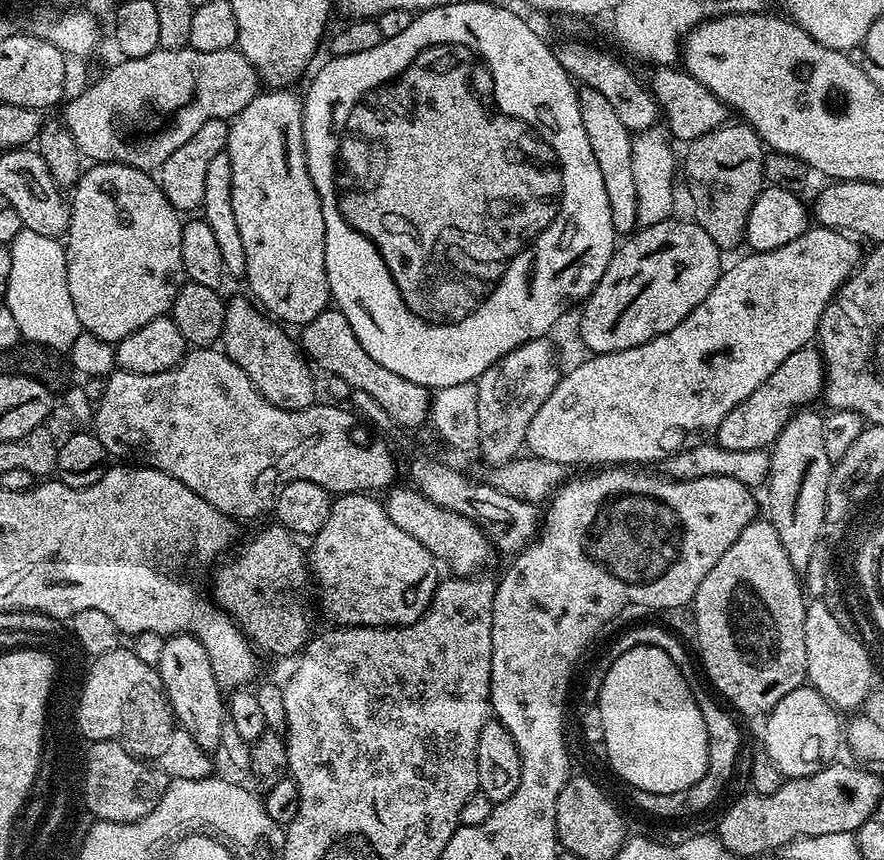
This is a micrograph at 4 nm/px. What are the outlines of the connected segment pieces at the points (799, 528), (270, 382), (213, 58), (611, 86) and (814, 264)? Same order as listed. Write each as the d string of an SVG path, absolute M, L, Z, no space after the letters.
M797 410L782 426L782 430L776 435L776 441L770 445L770 470L766 481L768 488L768 512L766 518L778 530L778 538L782 541L782 550L786 550L786 558L790 558L790 566L796 568L797 573L802 574L810 562L810 553L822 531L822 526L829 519L828 483L830 482L834 462L826 454L826 446L822 439L822 426L824 416L821 413L808 412L812 410Z
M247 295L244 296L227 301L222 350L230 359L238 362L242 370L246 370L246 378L250 378L262 398L274 406L289 408L293 412L317 403L316 380L312 377L314 368L298 347L297 341L293 337L291 340L273 317L261 311Z
M159 47L155 52L146 54L146 58L121 59L119 63L101 80L94 81L85 92L78 93L72 101L69 99L63 105L62 122L79 146L81 157L97 164L125 164L149 174L155 173L162 162L166 162L178 146L190 142L190 138L194 138L206 122L231 121L258 94L256 67L237 47L205 52L190 47L178 50Z
M564 42L561 48L555 49L558 62L562 66L562 70L566 70L573 81L579 82L583 87L593 88L610 101L610 106L614 106L614 110L618 113L618 118L628 127L628 131L635 134L645 132L647 128L657 127L658 124L658 105L656 99L652 96L651 91L647 87L640 85L640 80L619 60L616 56L611 56L608 52L603 52L600 48L595 48L592 44L572 44L576 42Z
M821 226L809 227L808 231L803 232L798 238L794 238L794 242L786 242L786 246L778 246L778 250L770 250L769 252L752 252L741 258L737 264L732 264L723 269L718 278L718 282L714 286L714 290L710 290L710 294L706 294L706 298L702 298L702 302L698 302L698 306L694 306L694 310L690 310L690 314L686 314L686 318L682 318L682 322L678 322L678 326L674 326L674 330L670 330L666 334L662 334L658 338L654 338L650 342L645 344L639 344L634 346L630 350L618 350L617 352L601 352L599 354L589 355L589 360L581 362L577 368L572 368L561 375L560 380L554 386L554 390L550 394L550 398L546 398L546 402L542 402L542 410L538 410L538 414L534 414L534 418L530 422L528 427L528 433L524 439L527 451L531 455L538 458L546 458L550 462L558 462L559 464L567 464L569 466L575 466L575 464L592 464L588 466L652 466L652 463L662 462L667 456L673 456L678 454L682 450L687 448L693 448L695 444L705 443L706 438L711 437L715 433L716 427L722 422L722 418L726 418L726 414L730 414L730 410L734 410L734 406L743 404L748 401L750 394L754 394L754 390L758 390L758 386L762 386L762 382L766 382L766 378L770 378L770 374L774 374L774 370L778 370L778 366L782 365L782 362L786 358L790 357L790 354L794 354L795 351L802 350L809 347L817 339L818 329L820 326L820 319L822 314L826 310L826 306L831 302L832 297L836 295L836 291L852 277L852 271L856 269L856 265L860 263L862 259L862 251L855 244L857 241L853 239L851 235L845 234L843 231L836 231L833 228L826 228Z

